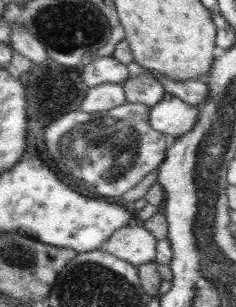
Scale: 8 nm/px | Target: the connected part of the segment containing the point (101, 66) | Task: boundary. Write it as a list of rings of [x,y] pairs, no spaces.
[[[97,57],[87,63],[82,71],[83,82],[88,87],[98,84],[122,84],[128,77],[127,65],[119,62],[115,57]]]

